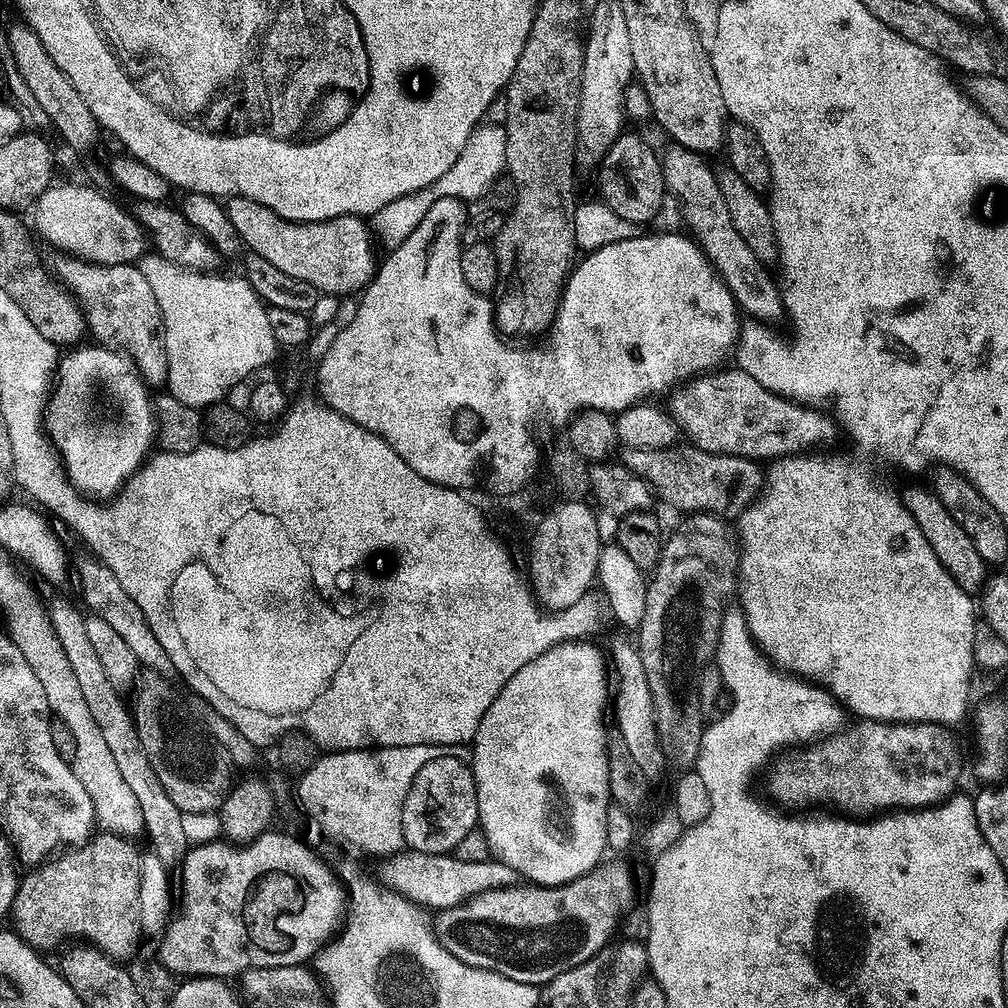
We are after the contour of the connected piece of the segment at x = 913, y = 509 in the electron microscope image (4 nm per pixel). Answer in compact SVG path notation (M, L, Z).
M912 488L908 493L903 493L902 499L908 507L908 513L914 518L914 522L918 522L918 530L926 534L926 542L930 542L930 550L934 550L938 562L946 566L950 578L954 578L954 582L958 582L958 586L962 586L964 592L979 593L989 579L989 565L984 563L982 554L974 550L974 542L970 542L970 534L966 534L962 526L958 526L951 512L948 512L936 497L935 491L925 488Z

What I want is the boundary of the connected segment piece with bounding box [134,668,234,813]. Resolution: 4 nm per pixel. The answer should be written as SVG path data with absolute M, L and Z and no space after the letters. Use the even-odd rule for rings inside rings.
M144 668L135 685L136 708L134 704L134 719L138 738L150 758L150 766L154 766L154 774L158 774L158 782L166 786L166 794L170 794L170 802L178 806L178 810L185 812L215 813L222 806L222 802L232 791L234 779L232 771L234 765L228 759L228 753L217 742L207 727L188 709L186 701L180 697L180 692L168 681L169 677L163 672L156 672L153 668Z

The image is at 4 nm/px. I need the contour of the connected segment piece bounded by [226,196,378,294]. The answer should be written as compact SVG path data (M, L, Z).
M245 196L227 197L226 211L234 230L240 235L241 245L248 252L254 252L262 258L266 258L272 266L291 281L301 280L311 284L317 293L359 293L368 287L378 271L378 256L372 253L373 233L370 231L369 225L359 216L339 216L329 220L301 224L295 220L282 218L278 214L274 214L274 210L262 206L262 202L254 202Z

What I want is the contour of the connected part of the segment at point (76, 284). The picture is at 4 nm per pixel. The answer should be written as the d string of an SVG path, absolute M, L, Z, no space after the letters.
M79 258L69 259L64 268L68 292L83 309L87 331L97 345L123 350L140 374L145 385L167 385L168 359L164 341L164 323L150 290L150 282L142 278L142 270L131 264L90 264Z

